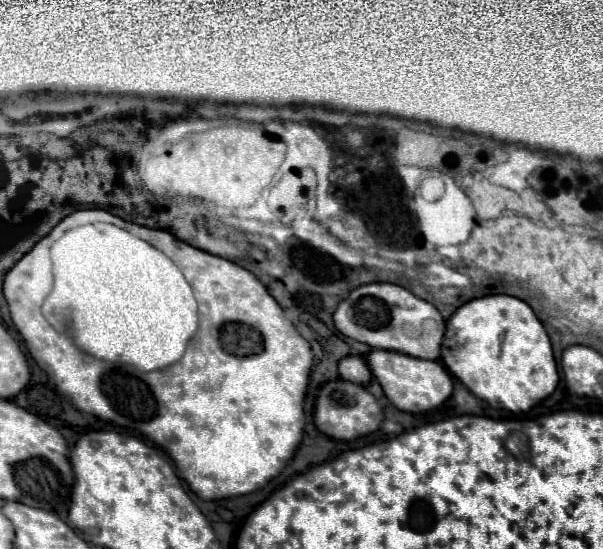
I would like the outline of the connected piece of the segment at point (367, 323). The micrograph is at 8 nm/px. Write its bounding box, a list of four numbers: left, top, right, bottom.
[334,282,446,360]

